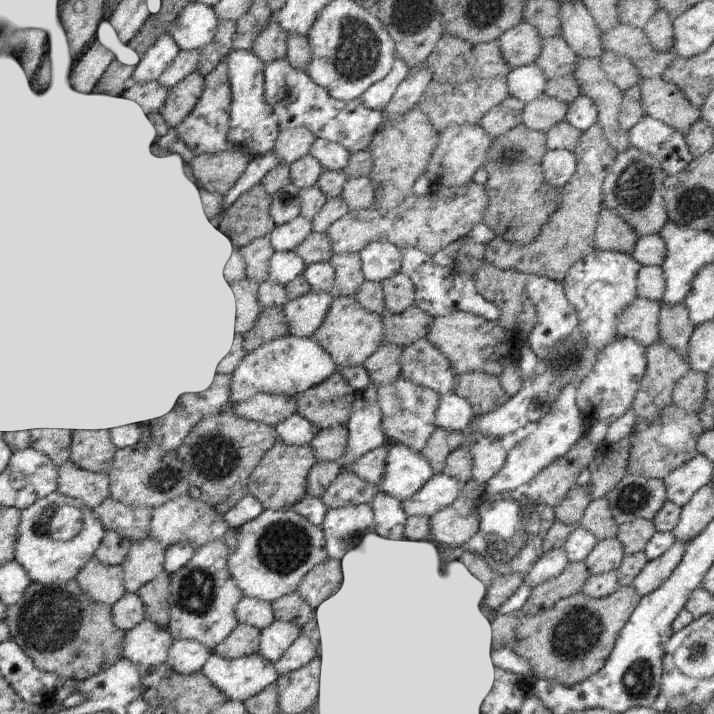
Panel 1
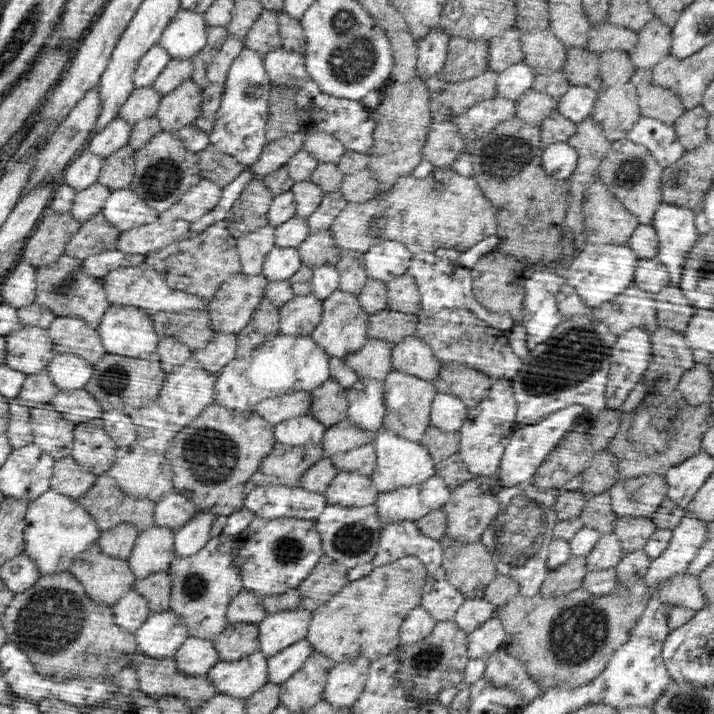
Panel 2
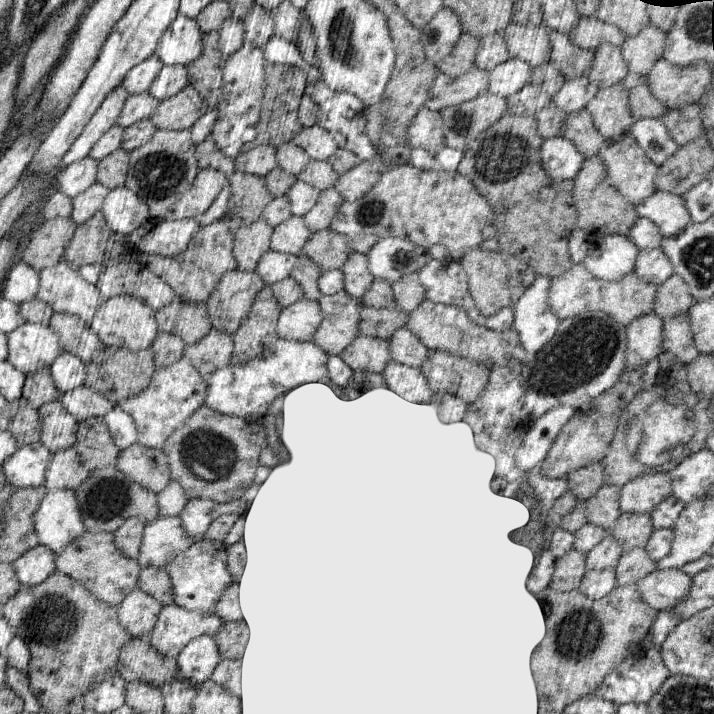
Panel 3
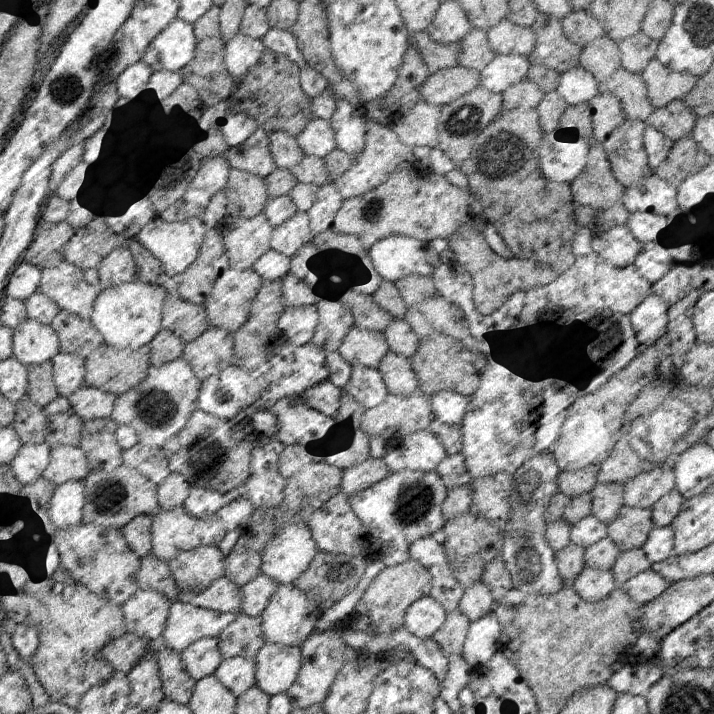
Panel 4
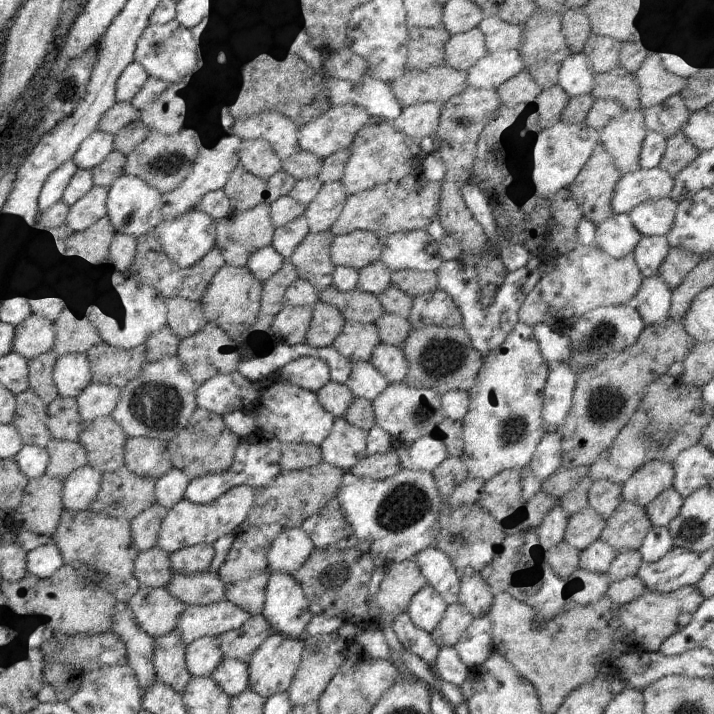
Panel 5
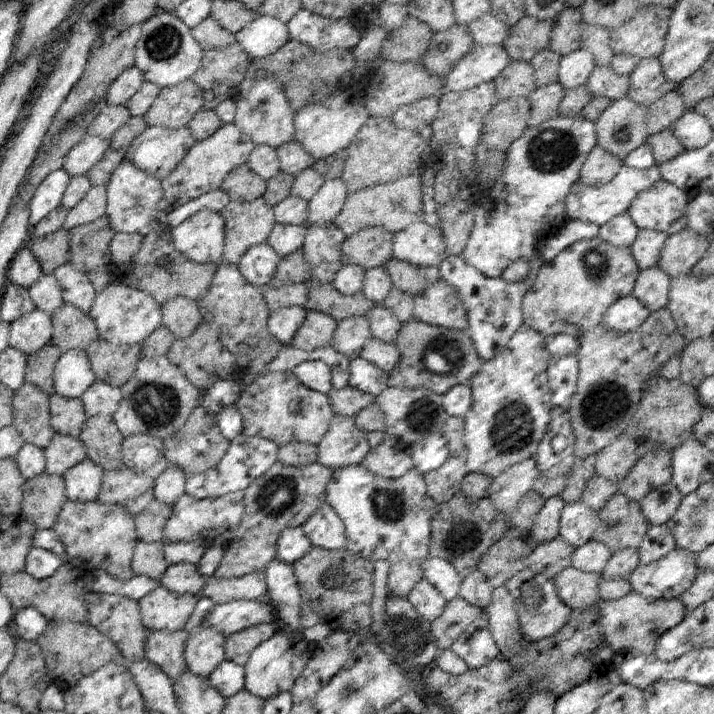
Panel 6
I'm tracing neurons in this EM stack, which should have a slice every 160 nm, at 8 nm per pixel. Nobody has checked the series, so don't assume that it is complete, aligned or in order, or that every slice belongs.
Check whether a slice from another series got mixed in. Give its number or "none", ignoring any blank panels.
none

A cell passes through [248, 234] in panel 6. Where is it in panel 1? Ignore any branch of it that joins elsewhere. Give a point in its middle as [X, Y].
[257, 256]

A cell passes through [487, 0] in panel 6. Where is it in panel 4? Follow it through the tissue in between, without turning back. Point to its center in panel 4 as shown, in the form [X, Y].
[451, 24]

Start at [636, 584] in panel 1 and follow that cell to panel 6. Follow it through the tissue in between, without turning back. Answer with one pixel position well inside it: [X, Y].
[712, 512]

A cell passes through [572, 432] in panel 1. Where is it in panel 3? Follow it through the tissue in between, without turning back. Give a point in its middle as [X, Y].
[537, 443]

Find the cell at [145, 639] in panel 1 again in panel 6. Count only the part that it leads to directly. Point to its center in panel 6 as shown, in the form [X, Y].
[231, 617]

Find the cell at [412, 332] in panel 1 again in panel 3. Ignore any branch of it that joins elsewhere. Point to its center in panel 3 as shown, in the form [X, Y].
[381, 323]

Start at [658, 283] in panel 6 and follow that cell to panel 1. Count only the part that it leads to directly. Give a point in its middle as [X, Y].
[607, 394]

